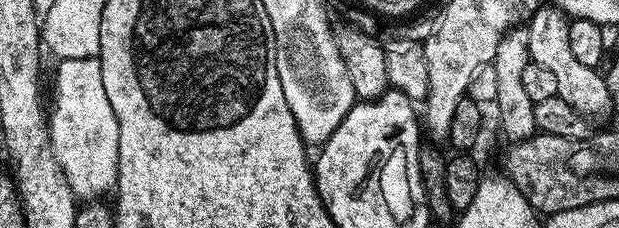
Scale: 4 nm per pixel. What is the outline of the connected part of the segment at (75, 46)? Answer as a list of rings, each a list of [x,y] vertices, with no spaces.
[[[44,32],[42,44],[55,57],[63,62],[55,73],[55,110],[49,113],[49,128],[51,131],[51,150],[55,152],[57,163],[69,183],[69,187],[79,199],[99,199],[102,193],[116,188],[119,180],[119,124],[109,107],[109,99],[101,83],[101,67],[99,66],[99,39],[94,32],[78,37],[71,33],[65,34]]]

